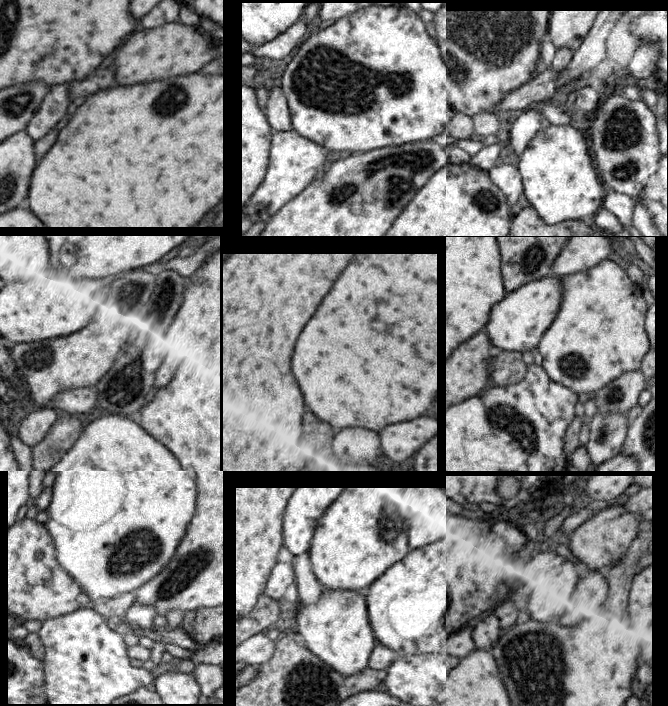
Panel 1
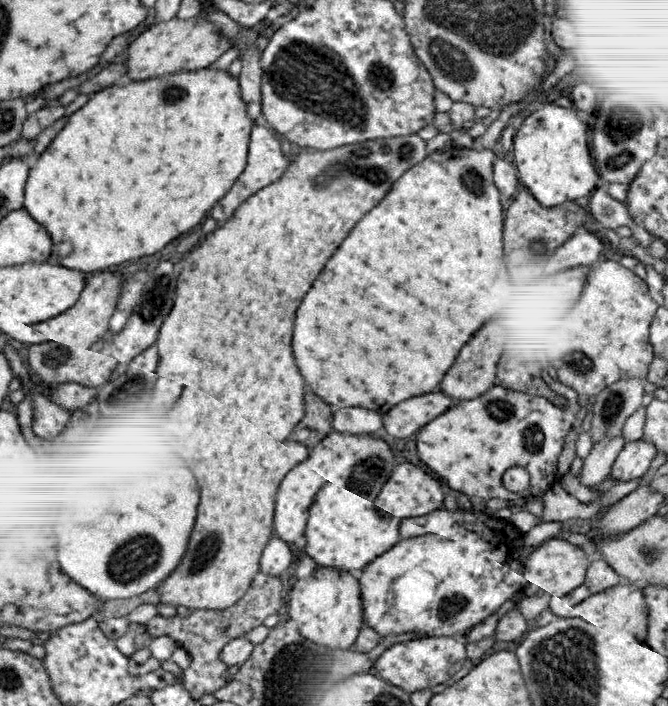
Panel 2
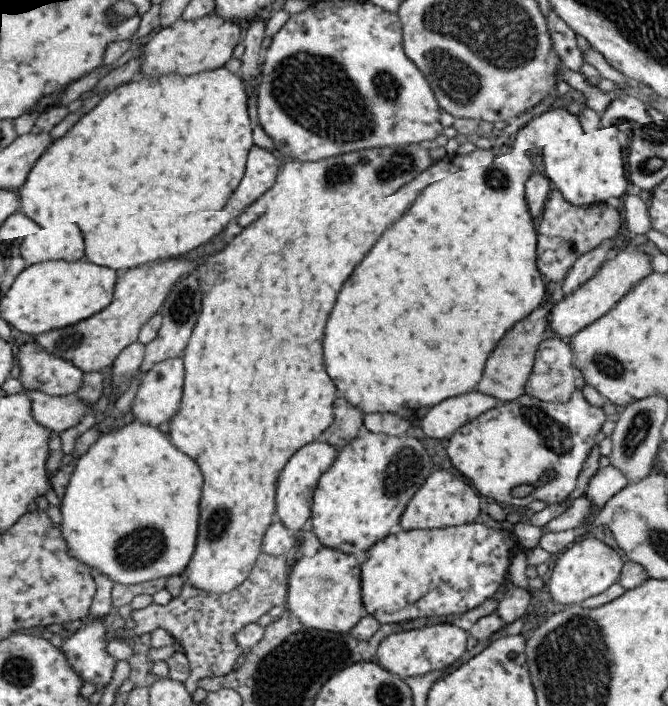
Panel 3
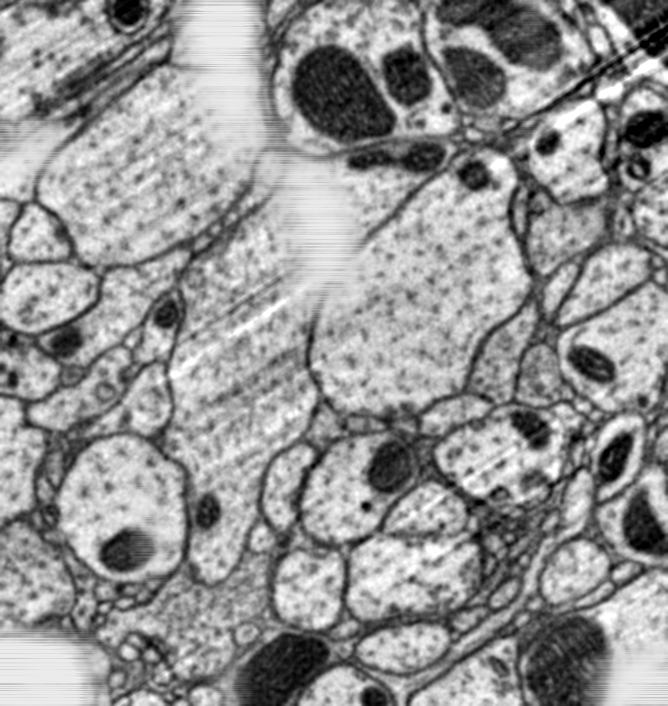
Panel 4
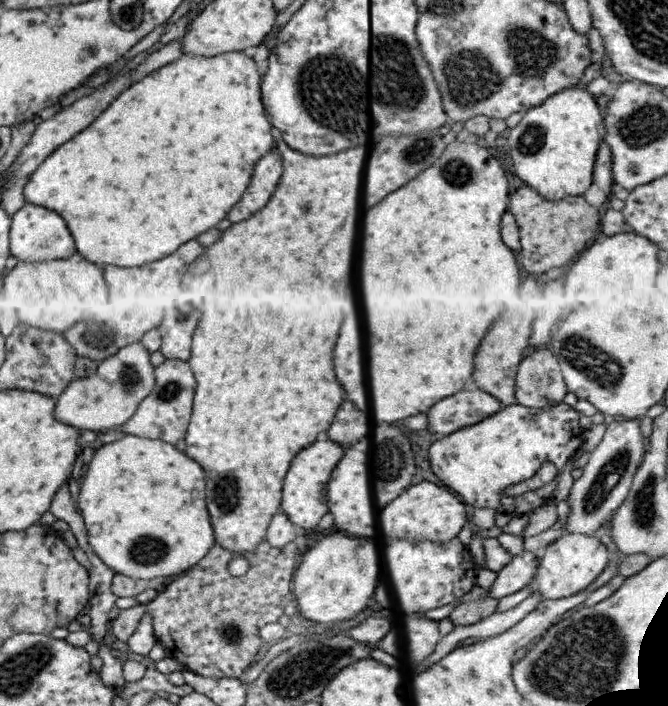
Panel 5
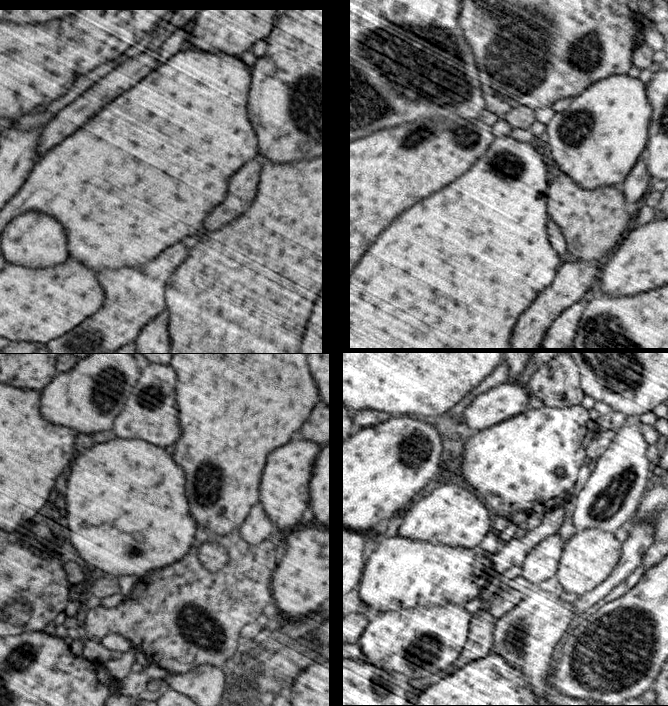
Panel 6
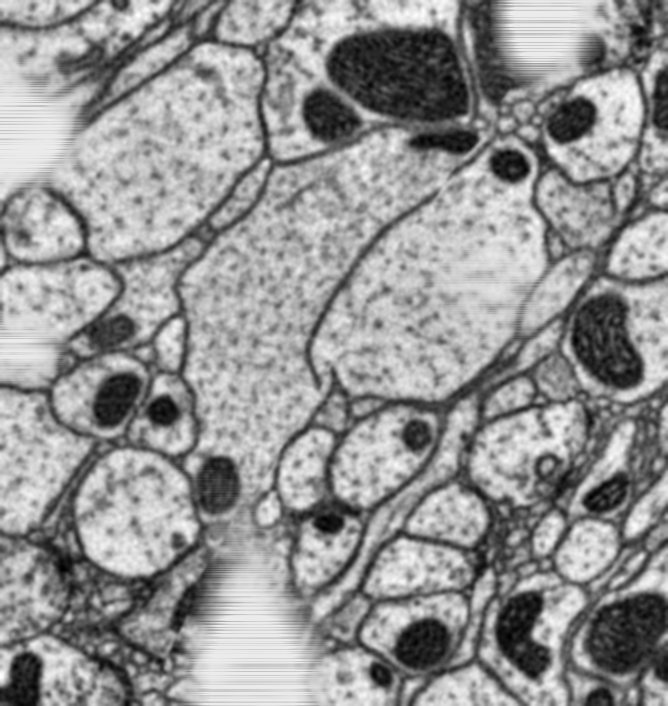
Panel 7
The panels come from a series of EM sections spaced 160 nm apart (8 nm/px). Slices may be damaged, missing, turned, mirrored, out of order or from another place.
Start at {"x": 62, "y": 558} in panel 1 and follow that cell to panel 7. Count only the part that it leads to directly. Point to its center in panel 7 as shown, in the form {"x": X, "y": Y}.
{"x": 134, "y": 512}

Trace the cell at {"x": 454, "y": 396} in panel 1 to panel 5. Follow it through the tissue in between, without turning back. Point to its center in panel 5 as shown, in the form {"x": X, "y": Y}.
{"x": 506, "y": 344}

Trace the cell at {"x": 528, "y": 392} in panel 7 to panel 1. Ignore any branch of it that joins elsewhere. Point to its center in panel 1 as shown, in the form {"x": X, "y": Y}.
{"x": 398, "y": 442}

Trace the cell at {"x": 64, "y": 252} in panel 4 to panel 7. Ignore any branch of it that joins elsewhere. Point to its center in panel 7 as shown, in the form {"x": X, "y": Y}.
{"x": 37, "y": 228}

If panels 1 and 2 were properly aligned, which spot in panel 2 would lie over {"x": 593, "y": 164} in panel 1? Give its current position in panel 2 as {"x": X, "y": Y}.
{"x": 589, "y": 150}

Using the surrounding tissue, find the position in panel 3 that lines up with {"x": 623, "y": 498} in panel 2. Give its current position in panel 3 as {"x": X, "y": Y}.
{"x": 653, "y": 502}

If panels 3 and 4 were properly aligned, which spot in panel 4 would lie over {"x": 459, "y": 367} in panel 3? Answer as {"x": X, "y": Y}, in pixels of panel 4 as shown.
{"x": 443, "y": 370}

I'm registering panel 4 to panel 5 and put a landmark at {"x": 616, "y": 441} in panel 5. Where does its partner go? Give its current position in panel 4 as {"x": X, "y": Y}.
{"x": 618, "y": 441}

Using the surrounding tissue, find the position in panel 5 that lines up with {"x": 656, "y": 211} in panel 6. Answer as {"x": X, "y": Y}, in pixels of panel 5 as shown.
{"x": 628, "y": 217}

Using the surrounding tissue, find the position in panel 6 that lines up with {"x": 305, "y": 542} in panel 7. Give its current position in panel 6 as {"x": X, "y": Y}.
{"x": 294, "y": 552}

